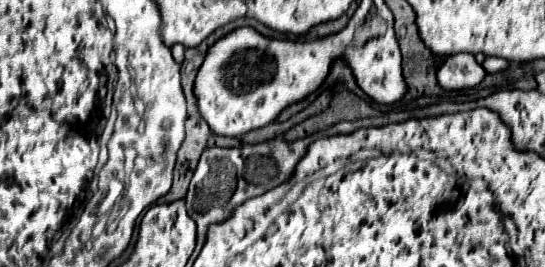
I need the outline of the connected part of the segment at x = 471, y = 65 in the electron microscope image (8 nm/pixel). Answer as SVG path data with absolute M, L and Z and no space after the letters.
M454 54L444 60L436 75L442 88L460 90L460 88L470 88L470 86L476 86L478 82L482 82L486 72L474 60L474 56Z

